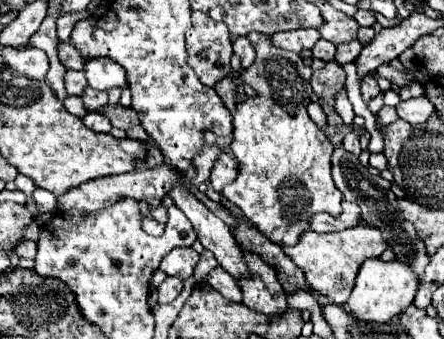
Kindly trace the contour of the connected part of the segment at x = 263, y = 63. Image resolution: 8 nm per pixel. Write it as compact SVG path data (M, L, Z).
M251 31L247 35L251 45L257 51L257 59L249 69L241 71L241 81L251 85L257 91L255 99L247 99L233 113L233 145L231 153L239 161L239 175L233 183L223 189L223 195L241 209L241 213L273 243L293 245L299 241L299 235L309 229L311 217L315 213L329 213L333 217L341 215L341 193L331 177L331 153L333 145L327 135L313 123L307 115L307 105L311 103L311 67L305 67L301 57L291 51L277 49L271 45L267 35Z

